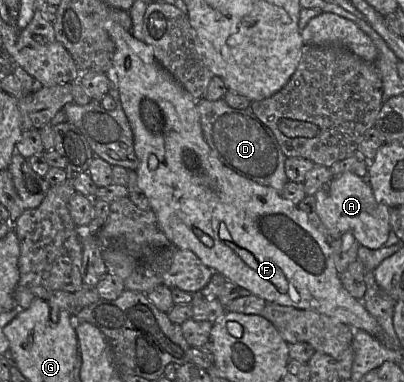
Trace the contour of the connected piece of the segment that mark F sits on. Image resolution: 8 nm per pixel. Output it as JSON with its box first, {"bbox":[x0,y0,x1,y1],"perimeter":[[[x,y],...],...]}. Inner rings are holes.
{"bbox":[103,19,386,341],"perimeter":[[[106,19],[103,23],[103,28],[107,31],[115,44],[112,69],[117,74],[117,90],[120,95],[121,105],[131,124],[134,134],[134,151],[139,159],[139,167],[136,170],[138,186],[148,199],[150,208],[155,214],[162,231],[170,241],[171,245],[175,248],[190,250],[213,272],[218,272],[227,281],[233,282],[239,287],[249,290],[252,295],[274,302],[278,305],[315,311],[336,319],[350,326],[354,330],[363,330],[384,341],[386,337],[384,336],[376,319],[368,313],[361,301],[353,298],[343,287],[340,280],[340,274],[337,272],[332,258],[332,248],[330,244],[332,239],[325,237],[322,233],[320,233],[309,221],[308,215],[304,211],[300,210],[297,205],[287,199],[284,199],[277,190],[270,186],[259,184],[251,177],[237,172],[223,163],[213,153],[203,137],[200,117],[197,109],[197,100],[194,99],[192,95],[187,92],[181,84],[178,83],[156,60],[151,46],[136,39],[131,34],[131,31],[125,30],[120,24],[112,19]]]}

